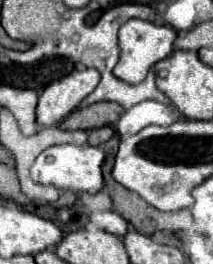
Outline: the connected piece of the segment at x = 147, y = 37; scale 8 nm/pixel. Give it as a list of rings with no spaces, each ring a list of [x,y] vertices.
[[[133,18],[129,22],[125,22],[119,30],[119,48],[121,48],[121,58],[117,62],[117,66],[113,68],[113,74],[127,82],[127,84],[139,84],[145,80],[149,68],[153,64],[157,64],[159,60],[167,58],[171,52],[173,52],[173,42],[175,42],[175,30],[167,24],[163,26],[157,26],[153,22],[147,22],[147,20],[139,20],[139,18]]]

